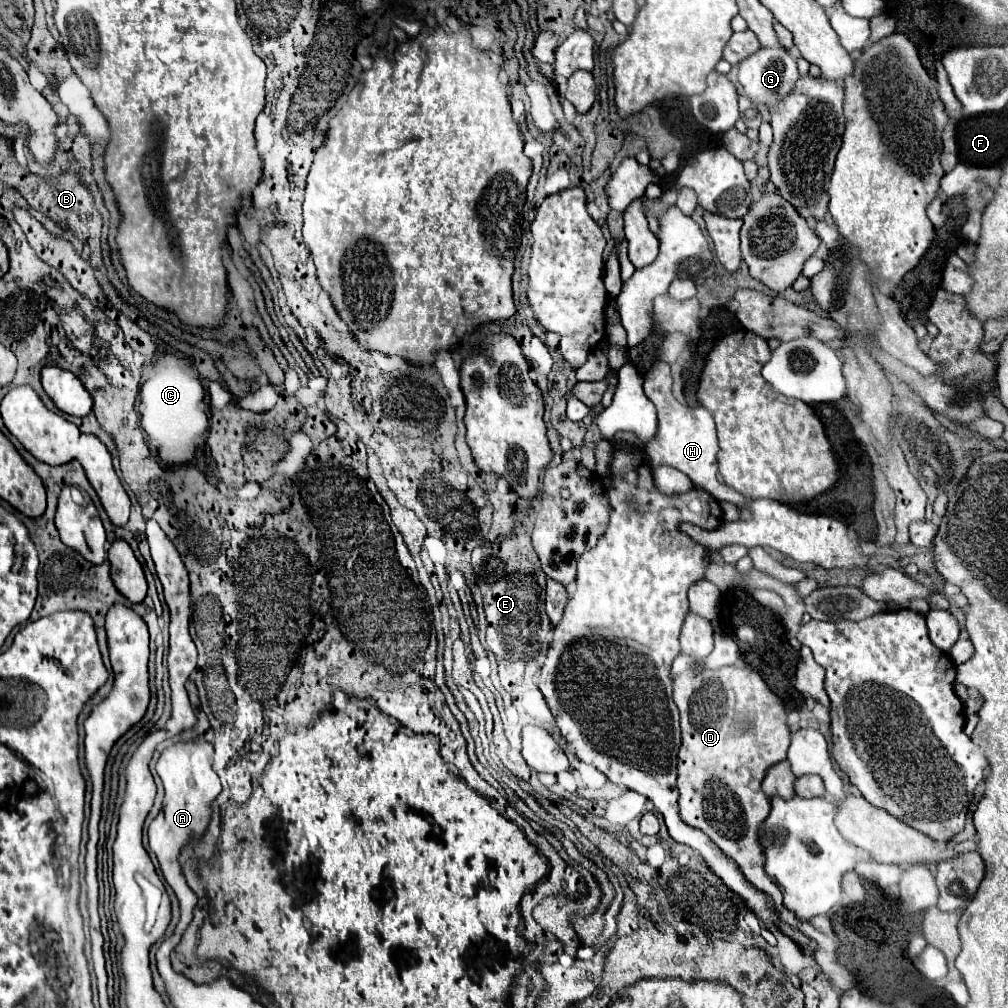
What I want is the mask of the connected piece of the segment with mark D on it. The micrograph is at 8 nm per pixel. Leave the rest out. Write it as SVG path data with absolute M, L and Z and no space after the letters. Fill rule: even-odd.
M727 666L721 670L705 670L705 668L691 668L677 678L673 678L675 688L675 704L681 714L681 750L679 750L679 810L683 822L689 826L695 826L703 830L725 856L735 860L743 876L761 892L769 894L775 902L775 910L779 912L779 918L787 922L791 928L799 930L801 934L809 936L819 944L821 950L833 950L833 942L829 942L821 932L817 932L809 922L795 920L795 914L789 912L783 906L783 896L779 888L763 874L763 850L759 846L757 832L761 828L761 822L767 818L771 810L769 796L761 790L763 776L769 766L775 762L785 760L787 748L789 748L789 728L787 728L787 712L783 708L783 702L779 696L775 696L769 686L763 682L763 690L757 690L757 678L761 678L755 670L739 668L739 666Z

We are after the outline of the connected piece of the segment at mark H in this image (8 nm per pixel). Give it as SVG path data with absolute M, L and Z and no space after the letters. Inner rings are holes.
M657 360L651 370L645 374L643 380L643 390L647 394L647 398L655 404L657 408L657 432L655 438L651 438L651 442L645 446L645 454L651 462L653 468L657 466L673 466L677 470L681 470L683 474L687 474L695 488L701 488L705 492L709 492L715 500L725 500L731 502L735 506L747 506L747 502L751 502L749 498L743 498L743 494L739 494L737 490L731 490L729 486L721 484L717 480L717 434L715 434L715 422L713 416L703 410L703 406L697 408L689 408L689 406L681 406L672 394L673 380L670 365L663 360Z

